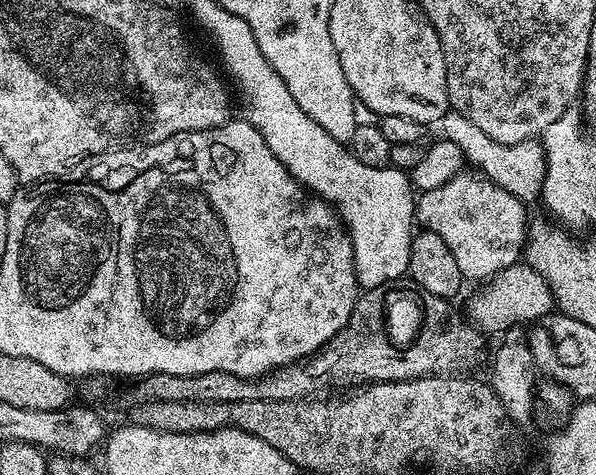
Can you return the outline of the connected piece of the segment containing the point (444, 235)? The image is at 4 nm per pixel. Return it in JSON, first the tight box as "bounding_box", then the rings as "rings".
{"bounding_box":[417,172,529,280],"rings":[[[464,172],[453,176],[453,180],[449,180],[449,184],[441,184],[441,188],[433,188],[432,190],[422,191],[417,198],[417,222],[424,230],[432,230],[437,236],[441,236],[441,240],[445,240],[449,252],[453,252],[453,260],[457,260],[457,268],[463,273],[464,279],[483,278],[479,280],[490,280],[495,275],[500,274],[505,268],[509,268],[512,264],[520,261],[521,255],[524,253],[524,246],[527,245],[529,215],[523,207],[523,202],[515,194],[510,194],[506,185],[490,182],[488,178],[480,176],[475,172]]]}

